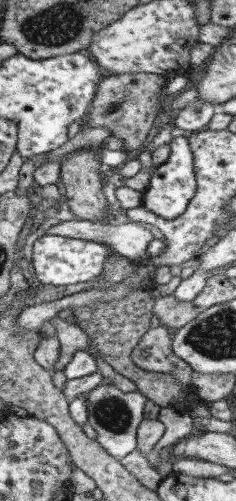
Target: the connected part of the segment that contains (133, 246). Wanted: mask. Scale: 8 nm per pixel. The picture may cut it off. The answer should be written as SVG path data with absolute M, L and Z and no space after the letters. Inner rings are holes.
M90 220L55 221L40 223L36 233L108 244L118 254L133 260L146 256L147 245L153 238L152 233L142 223L132 221L120 225Z

